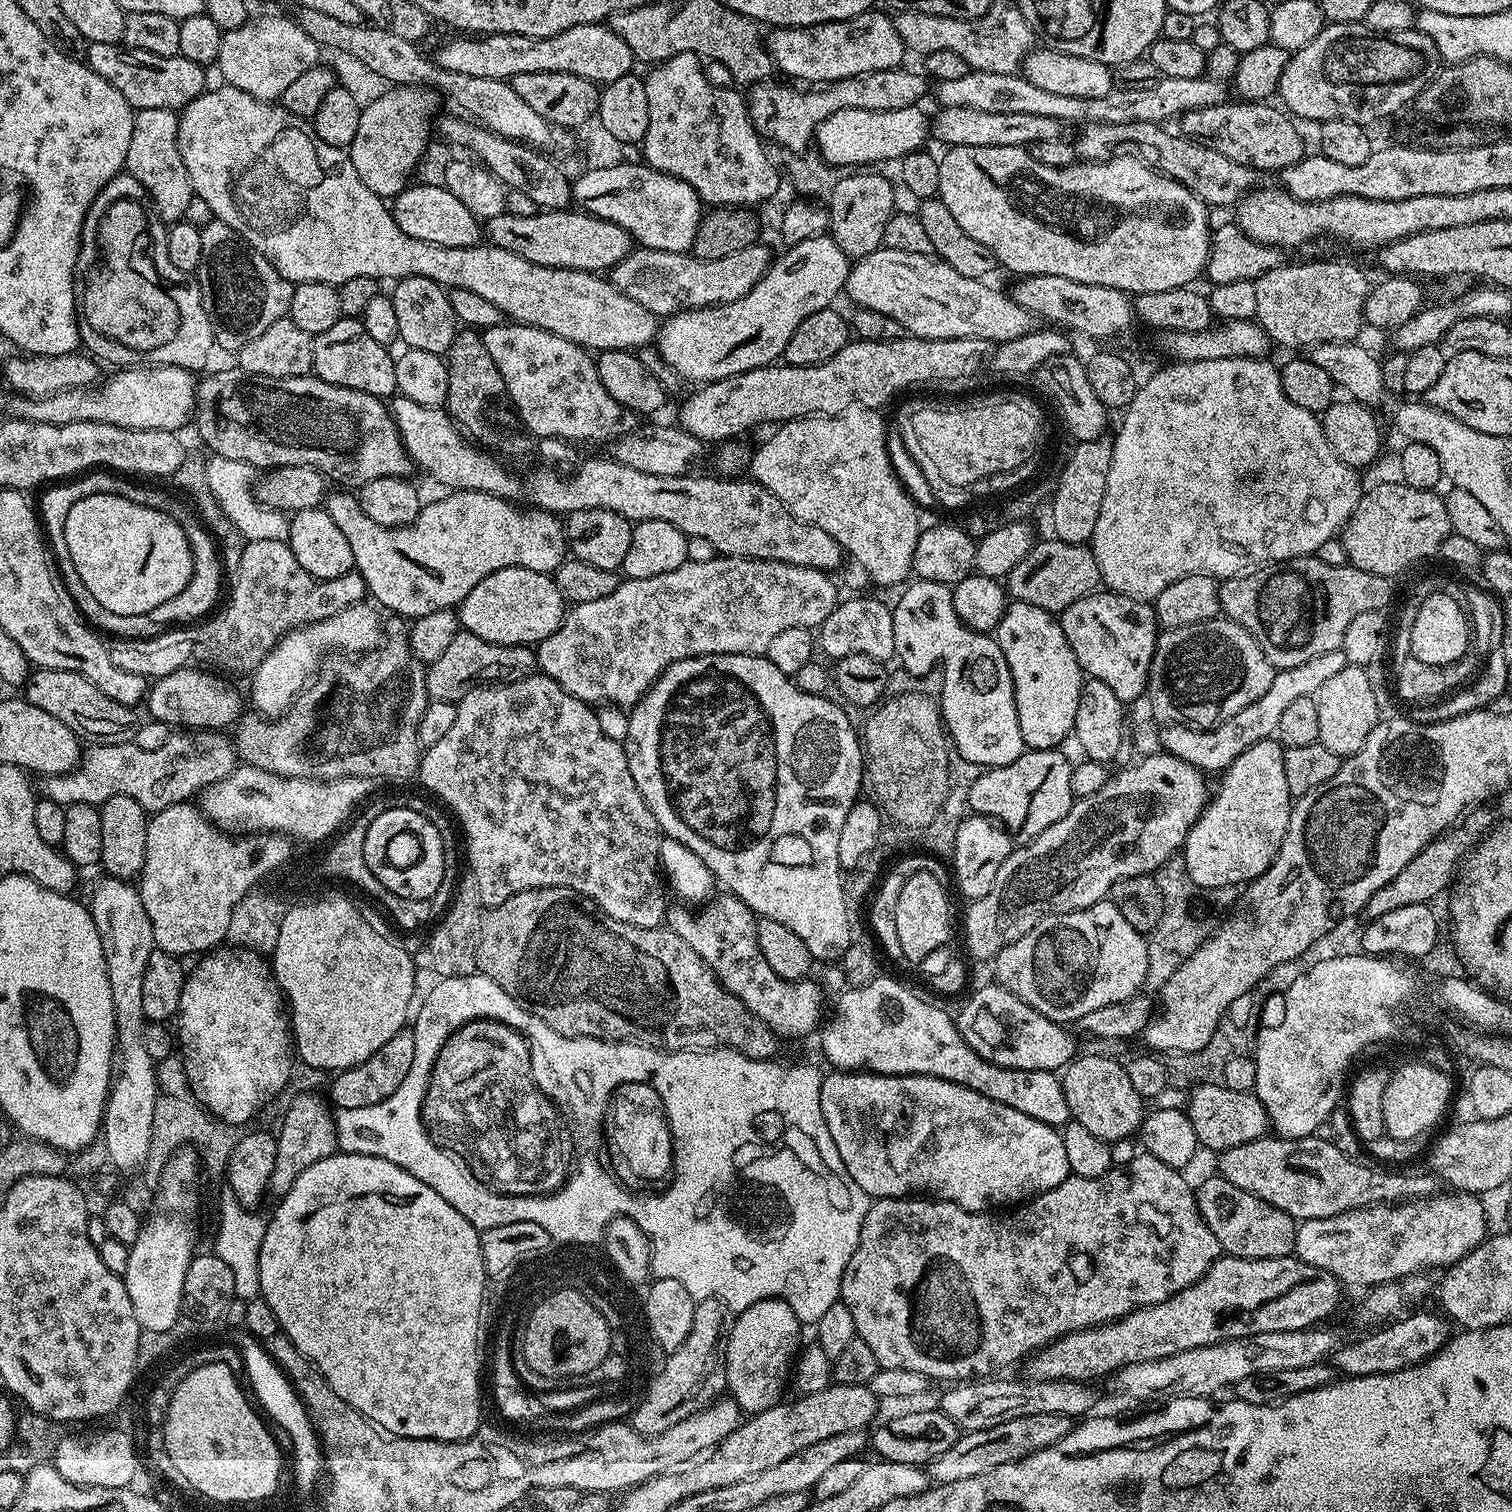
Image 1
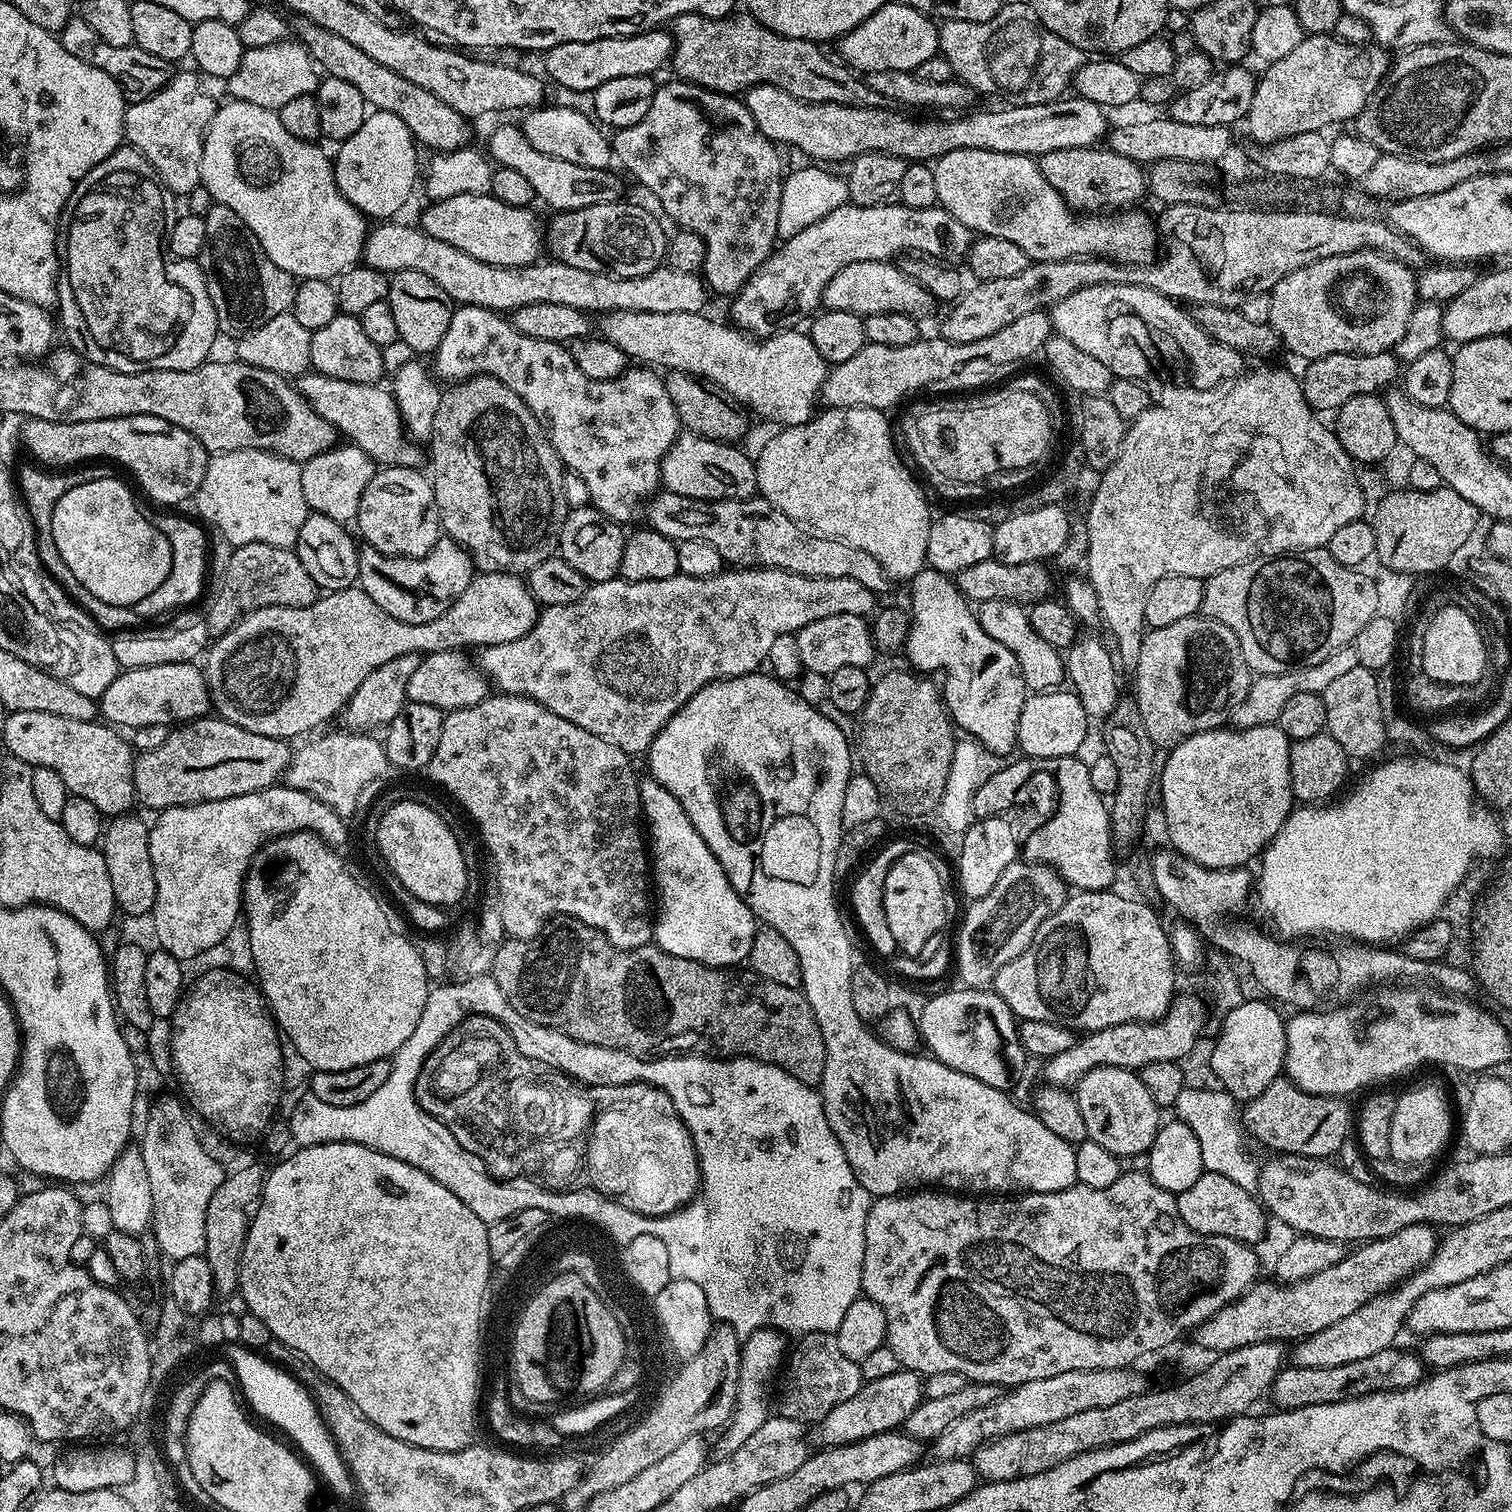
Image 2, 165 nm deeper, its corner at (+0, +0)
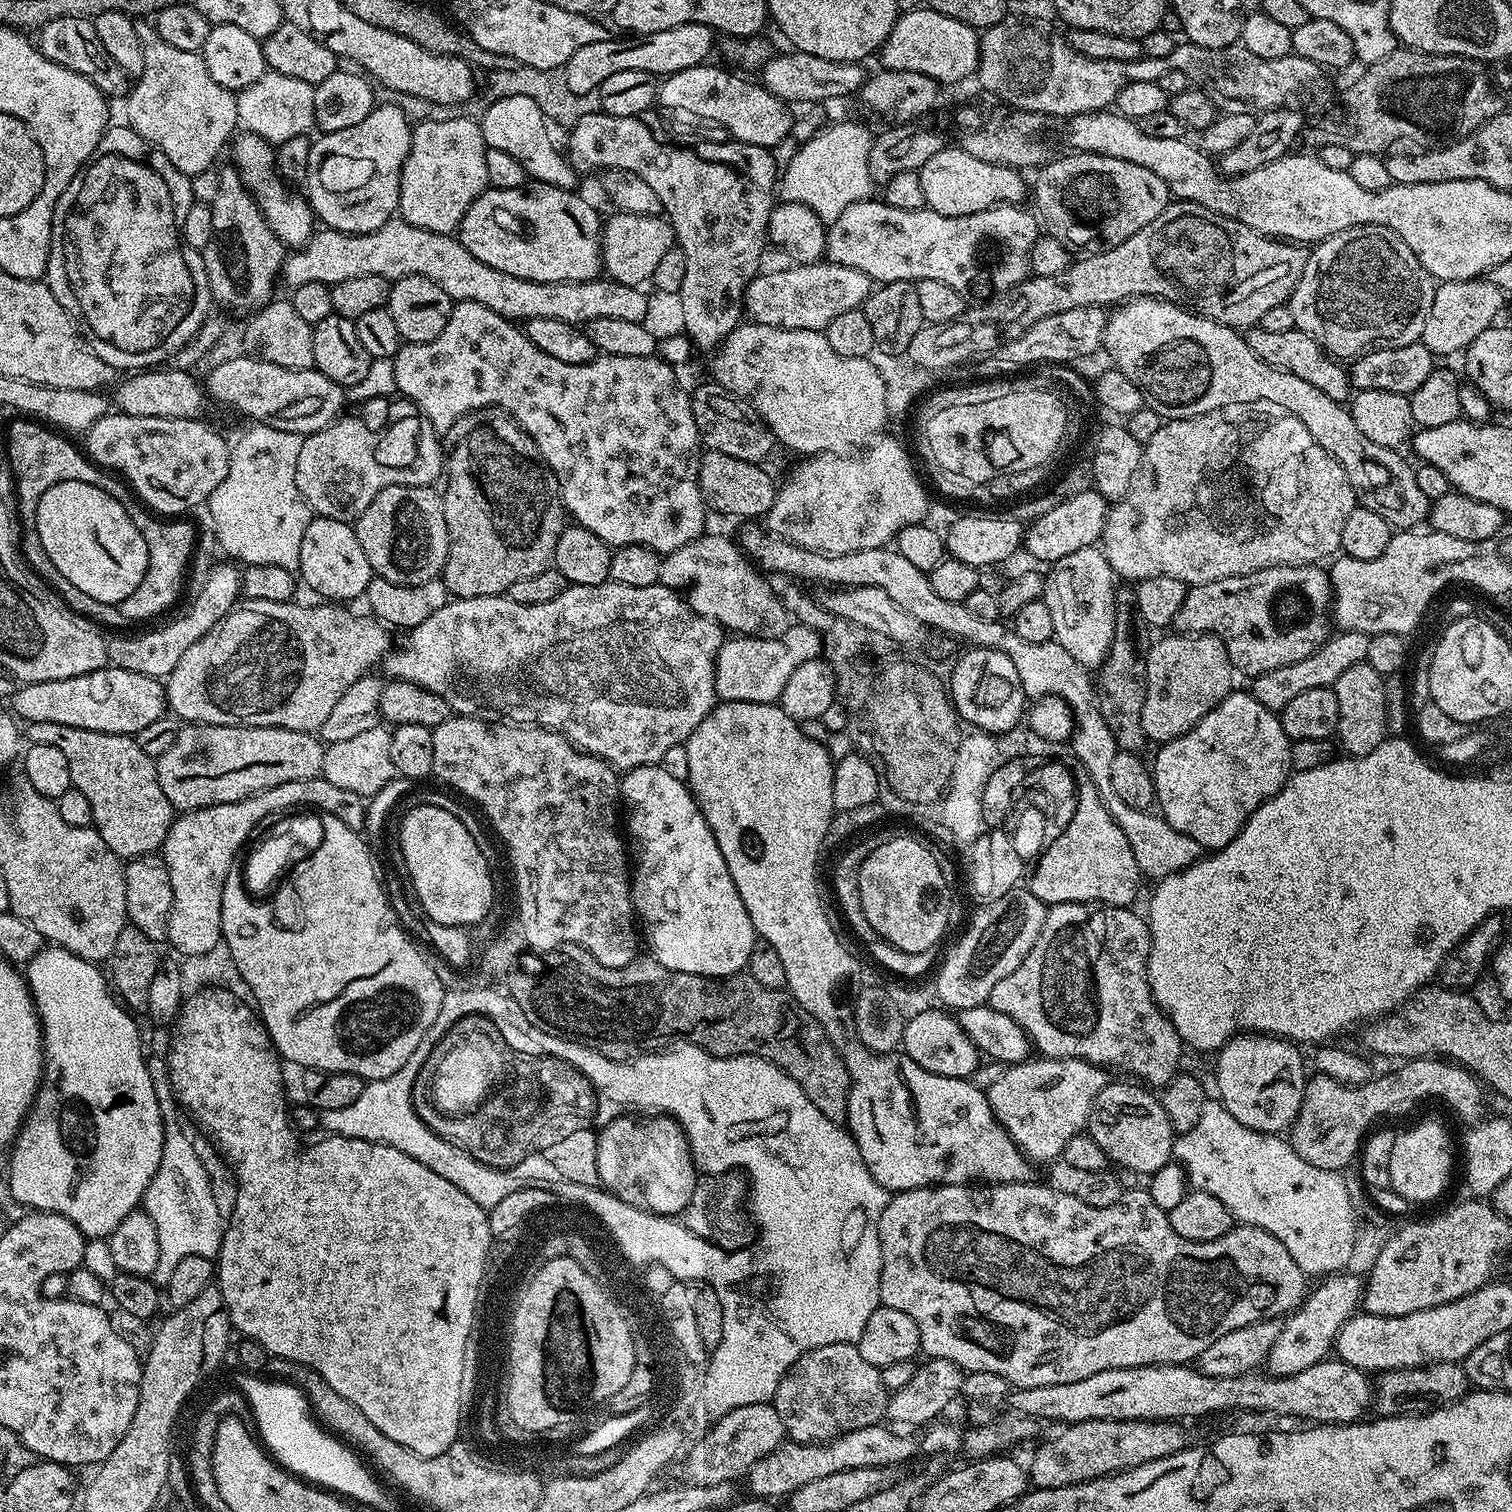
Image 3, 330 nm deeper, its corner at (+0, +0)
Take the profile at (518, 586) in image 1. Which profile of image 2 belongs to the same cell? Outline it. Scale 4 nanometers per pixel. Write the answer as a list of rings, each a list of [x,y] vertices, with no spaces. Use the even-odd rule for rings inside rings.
[[[481,572],[473,575],[470,586],[466,586],[466,590],[462,590],[462,594],[458,594],[458,598],[446,610],[446,614],[438,614],[438,618],[430,618],[430,622],[422,622],[421,624],[402,622],[398,618],[386,614],[386,610],[382,610],[382,606],[378,606],[378,602],[374,602],[374,598],[370,598],[360,587],[353,586],[351,588],[344,588],[341,592],[328,592],[321,595],[310,606],[298,606],[297,608],[274,606],[273,608],[259,608],[253,612],[241,615],[240,621],[229,632],[215,637],[211,641],[210,647],[202,660],[202,669],[205,682],[208,683],[211,707],[214,709],[215,715],[219,716],[220,719],[229,720],[231,724],[242,726],[254,734],[293,738],[292,736],[300,736],[303,732],[308,732],[311,728],[316,728],[319,724],[326,723],[331,716],[332,719],[339,717],[344,705],[347,704],[350,697],[354,694],[354,690],[358,690],[358,686],[362,686],[362,681],[366,678],[366,674],[374,674],[374,670],[378,666],[383,666],[385,662],[391,662],[393,658],[402,658],[402,654],[455,652],[457,650],[468,650],[471,644],[476,644],[475,647],[481,649],[489,648],[502,642],[514,642],[514,638],[522,638],[522,634],[526,634],[535,626],[537,615],[538,605],[535,598],[530,594],[527,583],[519,575],[512,575],[510,573]]]

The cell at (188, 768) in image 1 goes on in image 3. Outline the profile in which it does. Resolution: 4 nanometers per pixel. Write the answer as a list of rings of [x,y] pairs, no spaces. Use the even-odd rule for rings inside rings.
[[[185,723],[170,750],[155,757],[158,786],[162,786],[162,794],[166,794],[173,809],[181,813],[222,806],[245,800],[274,786],[282,786],[282,782],[302,782],[321,775],[324,770],[324,749],[325,745],[310,732],[285,728],[242,728],[234,724]]]

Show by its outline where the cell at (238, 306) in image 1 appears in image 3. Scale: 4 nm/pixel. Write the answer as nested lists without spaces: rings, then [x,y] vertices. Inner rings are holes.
[[[227,167],[219,169],[218,198],[214,198],[211,205],[216,234],[202,249],[202,255],[213,301],[232,312],[251,314],[273,300],[275,292],[272,291],[286,259],[286,245],[270,230],[235,167]]]

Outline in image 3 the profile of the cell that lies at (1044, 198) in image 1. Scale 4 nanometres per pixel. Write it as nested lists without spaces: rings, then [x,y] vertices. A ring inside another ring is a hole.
[[[960,146],[944,147],[918,171],[922,178],[922,194],[926,194],[926,205],[938,214],[965,216],[978,210],[994,208],[998,204],[1019,205],[1023,201],[1020,199],[1024,196],[1024,180],[1017,169],[982,162],[966,154]]]

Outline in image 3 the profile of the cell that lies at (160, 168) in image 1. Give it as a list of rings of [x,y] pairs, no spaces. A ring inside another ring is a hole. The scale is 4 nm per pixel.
[[[147,19],[136,20],[136,33],[142,42],[144,65],[126,96],[127,123],[146,142],[162,150],[184,176],[202,174],[202,170],[217,163],[220,151],[229,147],[237,131],[233,89],[218,86],[218,82],[210,78],[201,53],[170,46]]]

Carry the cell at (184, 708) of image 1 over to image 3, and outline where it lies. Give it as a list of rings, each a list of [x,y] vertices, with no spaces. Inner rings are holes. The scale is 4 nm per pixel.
[[[105,666],[90,674],[79,675],[77,678],[21,685],[10,698],[10,708],[19,719],[24,718],[23,721],[27,723],[55,722],[59,725],[94,730],[96,733],[135,736],[138,730],[150,726],[152,722],[156,722],[158,718],[165,715],[167,695],[163,683],[157,677],[134,674],[133,671]]]

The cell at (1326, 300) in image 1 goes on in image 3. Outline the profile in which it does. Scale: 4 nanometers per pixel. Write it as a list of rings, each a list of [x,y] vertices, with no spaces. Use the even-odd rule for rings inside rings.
[[[1368,225],[1367,228],[1349,235],[1345,244],[1337,246],[1325,256],[1316,256],[1307,261],[1300,279],[1295,285],[1288,308],[1296,315],[1295,323],[1309,332],[1325,352],[1333,358],[1348,362],[1358,356],[1365,356],[1374,350],[1401,348],[1417,343],[1426,326],[1427,316],[1434,306],[1437,281],[1418,262],[1414,250],[1394,230],[1386,226]]]

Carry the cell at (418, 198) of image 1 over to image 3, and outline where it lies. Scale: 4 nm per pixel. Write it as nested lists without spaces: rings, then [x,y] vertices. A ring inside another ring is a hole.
[[[525,182],[514,190],[488,188],[466,210],[458,229],[458,239],[462,247],[470,250],[478,262],[502,270],[502,274],[514,274],[514,278],[534,282],[566,282],[567,280],[594,280],[601,275],[600,233],[602,216],[592,209],[588,200],[579,196],[579,191]]]

